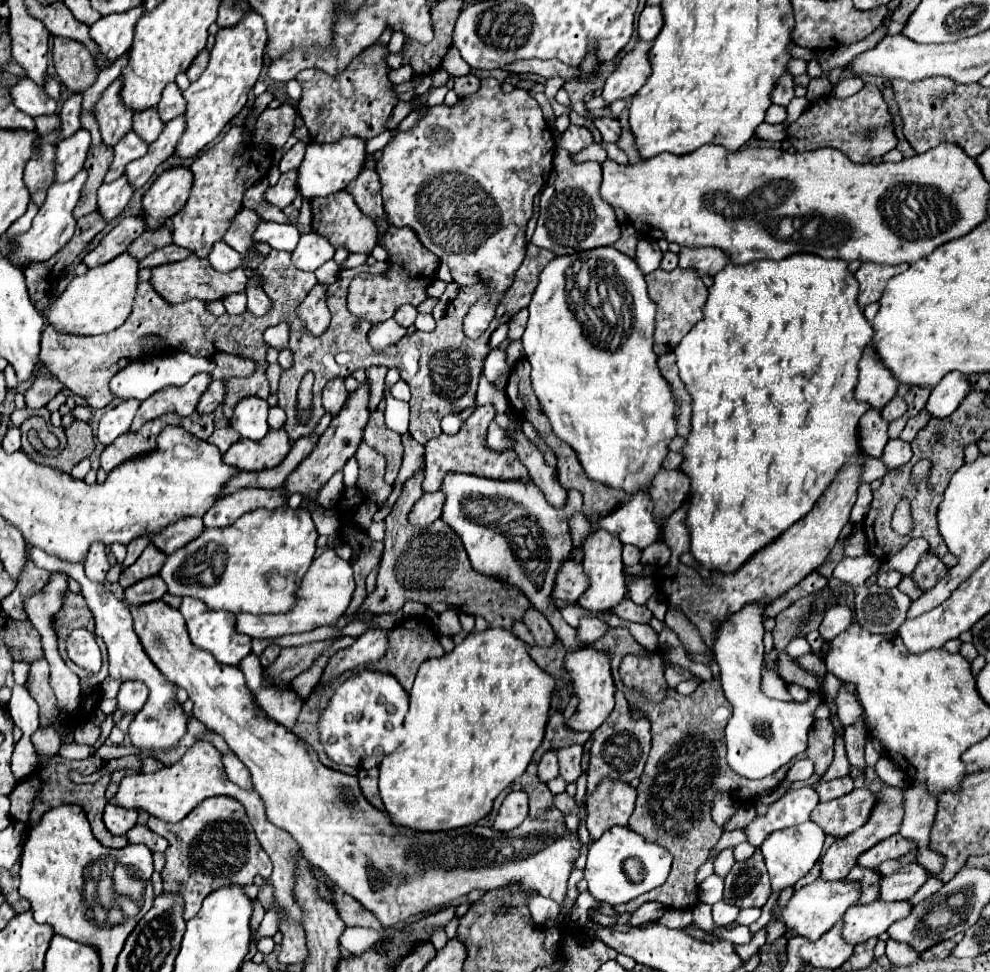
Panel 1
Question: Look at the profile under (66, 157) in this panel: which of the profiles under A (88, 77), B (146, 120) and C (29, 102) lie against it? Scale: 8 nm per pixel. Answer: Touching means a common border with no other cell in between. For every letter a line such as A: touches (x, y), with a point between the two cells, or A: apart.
A: apart
B: apart
C: apart

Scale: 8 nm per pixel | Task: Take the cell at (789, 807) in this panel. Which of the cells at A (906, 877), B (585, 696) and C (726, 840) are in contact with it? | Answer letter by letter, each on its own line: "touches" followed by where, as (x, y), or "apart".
A: apart
B: apart
C: touches (744, 833)

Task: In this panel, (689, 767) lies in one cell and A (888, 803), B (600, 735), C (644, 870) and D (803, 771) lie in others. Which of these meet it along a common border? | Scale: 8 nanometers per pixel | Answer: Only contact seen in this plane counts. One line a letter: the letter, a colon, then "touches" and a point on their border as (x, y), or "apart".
A: apart
B: touches (650, 746)
C: touches (658, 845)
D: touches (801, 759)

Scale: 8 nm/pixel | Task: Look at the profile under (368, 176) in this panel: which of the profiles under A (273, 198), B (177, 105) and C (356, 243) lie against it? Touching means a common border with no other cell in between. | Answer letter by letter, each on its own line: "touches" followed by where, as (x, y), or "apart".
A: apart
B: apart
C: touches (358, 206)

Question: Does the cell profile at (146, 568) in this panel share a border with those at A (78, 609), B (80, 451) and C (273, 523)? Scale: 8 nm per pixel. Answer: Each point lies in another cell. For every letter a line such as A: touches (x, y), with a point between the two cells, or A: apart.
A: apart
B: apart
C: touches (162, 564)

